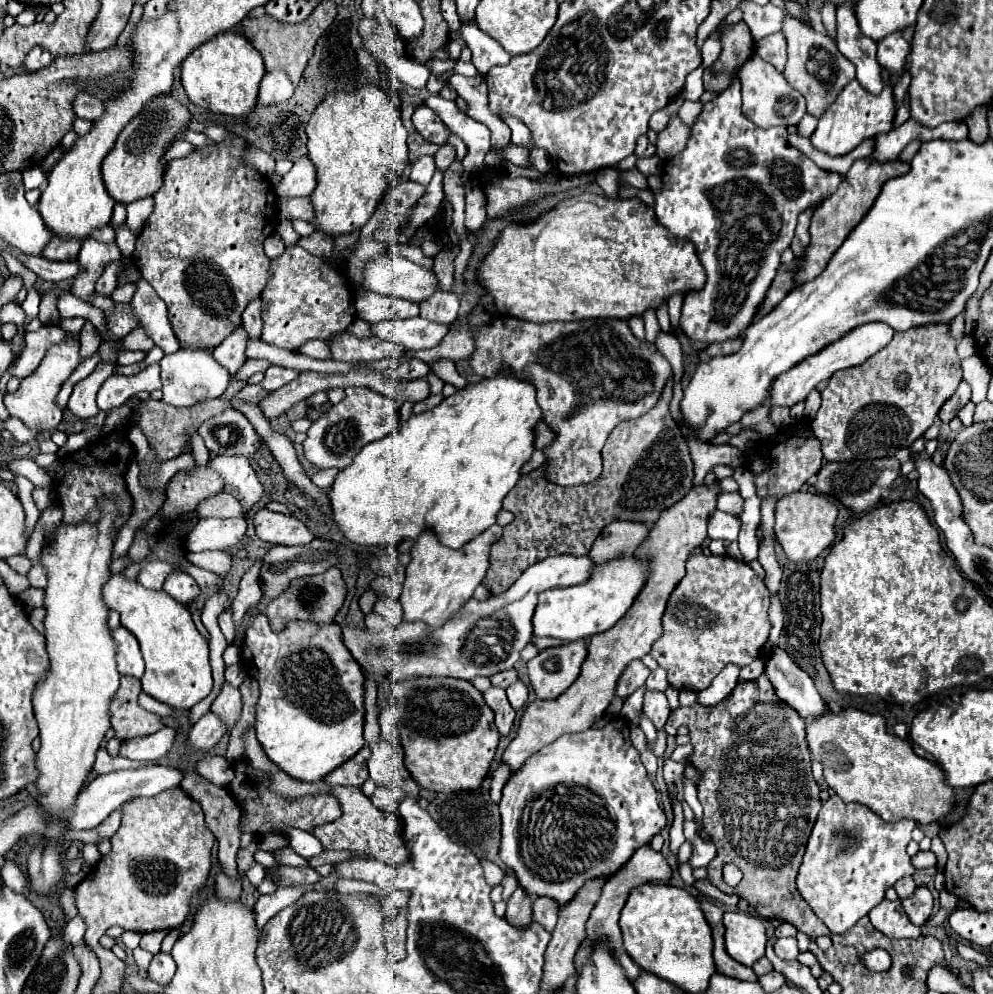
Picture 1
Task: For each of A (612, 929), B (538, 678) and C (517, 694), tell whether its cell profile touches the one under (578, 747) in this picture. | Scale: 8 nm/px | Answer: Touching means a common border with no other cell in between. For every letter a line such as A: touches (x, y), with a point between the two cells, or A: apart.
A: touches (628, 860)
B: apart
C: apart

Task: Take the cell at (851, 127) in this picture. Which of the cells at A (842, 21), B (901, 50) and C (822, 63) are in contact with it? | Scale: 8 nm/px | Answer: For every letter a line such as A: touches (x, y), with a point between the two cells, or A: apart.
A: touches (867, 89)
B: touches (889, 71)
C: touches (837, 97)

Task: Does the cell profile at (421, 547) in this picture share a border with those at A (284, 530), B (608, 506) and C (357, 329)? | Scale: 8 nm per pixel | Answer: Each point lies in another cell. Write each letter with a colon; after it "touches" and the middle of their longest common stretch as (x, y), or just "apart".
A: apart
B: touches (488, 555)
C: apart

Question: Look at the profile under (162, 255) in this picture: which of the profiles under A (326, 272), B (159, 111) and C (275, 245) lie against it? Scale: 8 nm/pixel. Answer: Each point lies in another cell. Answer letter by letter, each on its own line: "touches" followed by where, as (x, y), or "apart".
A: touches (268, 280)
B: touches (162, 182)
C: touches (263, 247)

